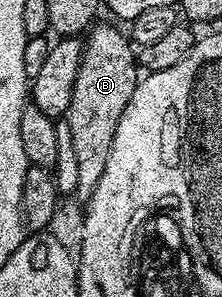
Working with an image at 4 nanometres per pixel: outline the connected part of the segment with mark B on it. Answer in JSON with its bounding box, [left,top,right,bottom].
[63,21,139,201]

